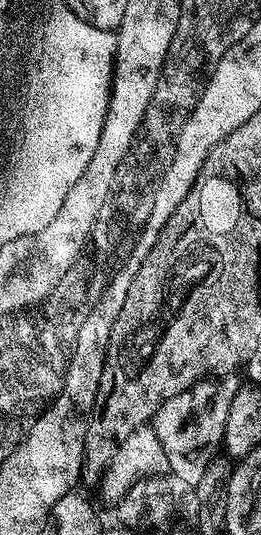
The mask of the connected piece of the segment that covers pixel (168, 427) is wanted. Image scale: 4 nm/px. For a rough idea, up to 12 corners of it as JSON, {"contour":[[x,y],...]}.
{"contour":[[209,380],[153,414],[173,479],[219,455],[236,391]]}

